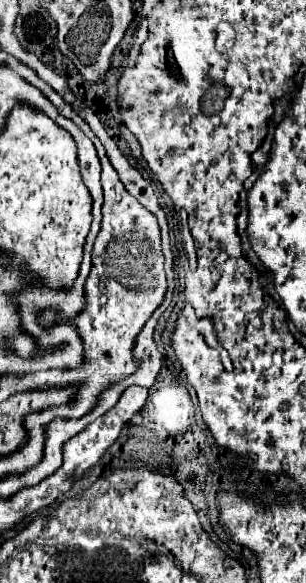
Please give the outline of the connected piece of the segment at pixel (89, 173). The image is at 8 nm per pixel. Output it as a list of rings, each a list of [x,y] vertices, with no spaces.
[[[65,119],[65,123],[61,127],[67,129],[77,141],[81,173],[83,173],[87,189],[93,195],[93,225],[91,225],[89,235],[97,237],[97,233],[101,229],[101,181],[99,181],[99,177],[101,177],[101,163],[99,163],[99,155],[97,155],[97,149],[93,147],[93,141],[89,141],[87,135],[71,119]]]

